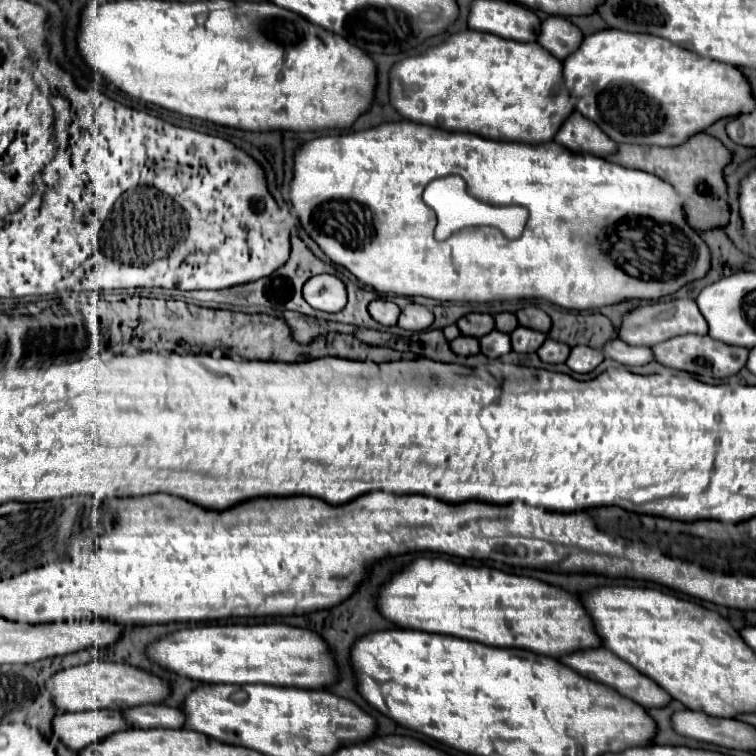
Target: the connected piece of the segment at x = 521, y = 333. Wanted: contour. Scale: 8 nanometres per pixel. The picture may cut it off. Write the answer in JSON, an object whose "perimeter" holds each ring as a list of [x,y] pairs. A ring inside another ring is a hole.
{"perimeter":[[[519,326],[517,330],[511,332],[511,346],[515,352],[535,352],[545,342],[545,338],[547,334],[543,332]]]}

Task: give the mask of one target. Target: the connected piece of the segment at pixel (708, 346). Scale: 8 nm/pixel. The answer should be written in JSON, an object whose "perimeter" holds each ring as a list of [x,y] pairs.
{"perimeter":[[[697,334],[677,336],[677,338],[671,338],[667,342],[661,342],[661,344],[653,346],[653,352],[655,352],[655,360],[661,362],[663,366],[683,370],[689,374],[697,374],[697,376],[707,376],[707,378],[735,376],[741,368],[745,368],[747,358],[749,358],[747,348],[721,344],[719,340],[713,340],[711,336],[697,336]]]}

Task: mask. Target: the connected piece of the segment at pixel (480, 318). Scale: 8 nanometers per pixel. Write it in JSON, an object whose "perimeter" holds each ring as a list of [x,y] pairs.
{"perimeter":[[[467,314],[457,322],[457,326],[459,326],[461,334],[481,338],[495,328],[495,320],[491,314]]]}

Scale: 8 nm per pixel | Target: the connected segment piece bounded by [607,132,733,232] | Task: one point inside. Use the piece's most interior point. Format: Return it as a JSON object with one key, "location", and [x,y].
{"location":[695,169]}

